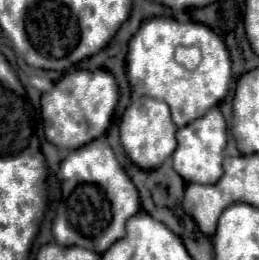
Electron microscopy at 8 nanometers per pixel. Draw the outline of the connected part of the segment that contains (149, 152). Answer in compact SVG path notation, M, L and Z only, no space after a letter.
M142 96L142 98L136 98L122 114L120 144L134 164L138 164L144 170L152 170L152 168L158 168L176 150L176 138L174 138L176 130L178 128L170 118L168 104L150 96Z

